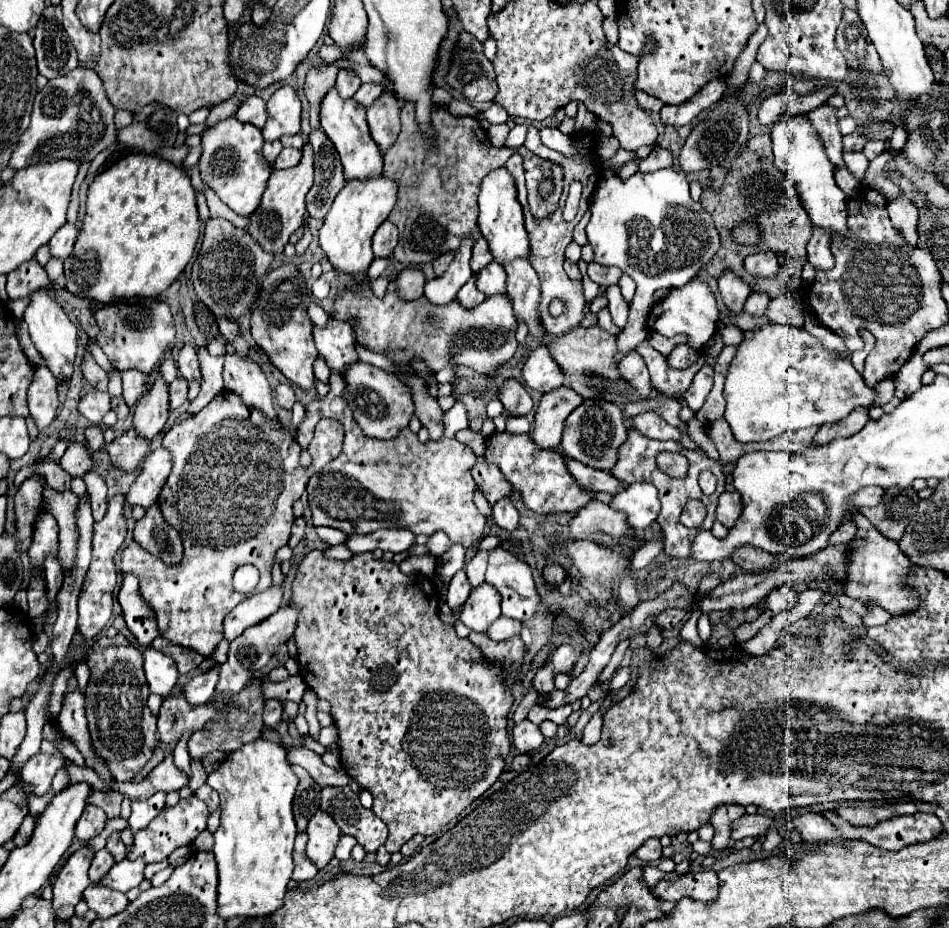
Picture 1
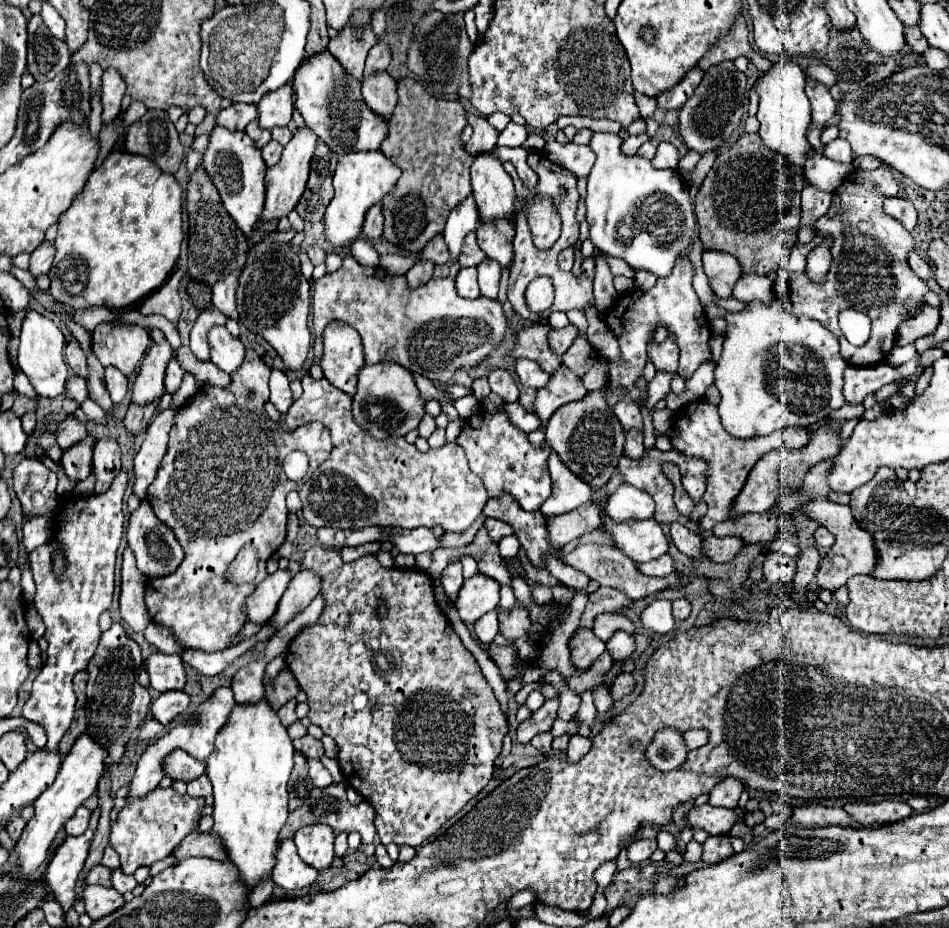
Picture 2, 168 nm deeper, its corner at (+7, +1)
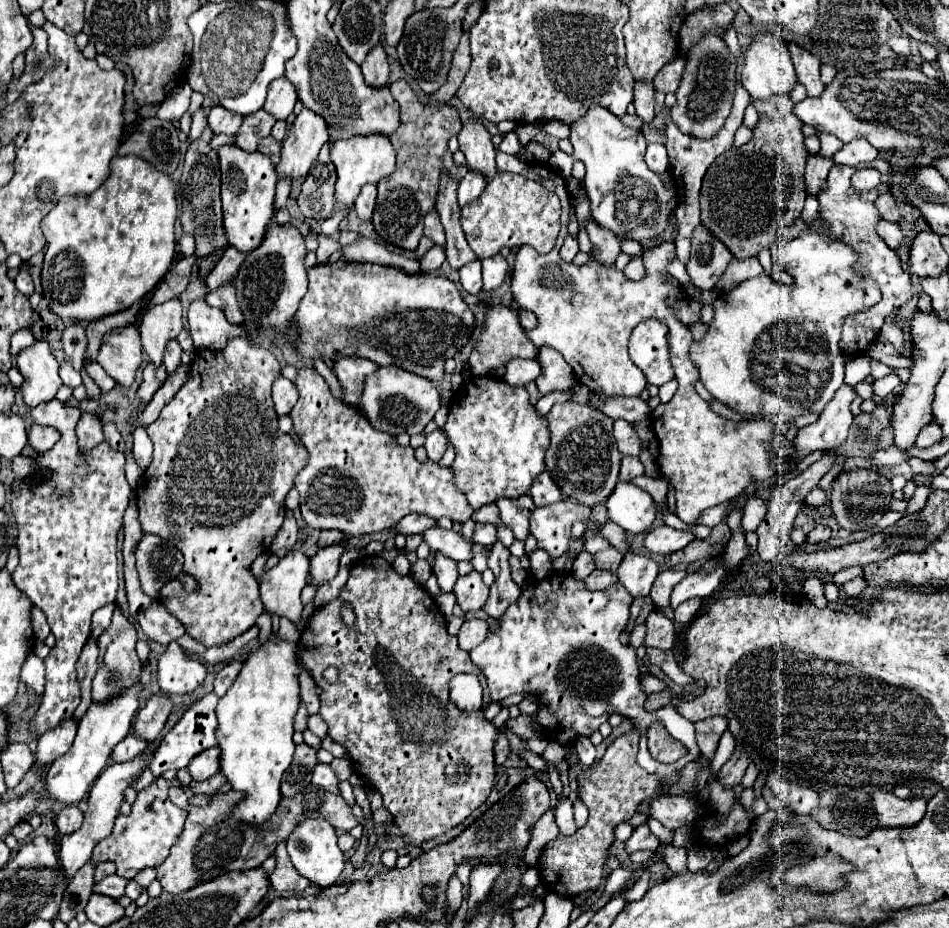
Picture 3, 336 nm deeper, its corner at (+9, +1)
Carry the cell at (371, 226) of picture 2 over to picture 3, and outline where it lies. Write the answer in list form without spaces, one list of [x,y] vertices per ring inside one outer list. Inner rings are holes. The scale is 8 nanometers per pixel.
[[[368,184],[368,186],[364,186],[364,190],[360,190],[360,194],[354,202],[354,210],[356,210],[358,218],[370,220],[372,212],[374,212],[374,204],[376,204],[376,184]]]

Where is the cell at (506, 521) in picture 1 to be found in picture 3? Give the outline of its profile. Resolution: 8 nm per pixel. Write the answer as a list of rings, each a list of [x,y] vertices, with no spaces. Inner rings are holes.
[[[476,524],[474,528],[474,534],[472,534],[472,540],[476,544],[482,544],[482,546],[492,546],[498,538],[496,538],[496,526],[494,524]]]

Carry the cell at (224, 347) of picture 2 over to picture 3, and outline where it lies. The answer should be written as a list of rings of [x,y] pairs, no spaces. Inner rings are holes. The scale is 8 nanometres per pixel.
[[[194,300],[188,308],[188,328],[194,338],[194,348],[214,348],[226,346],[228,338],[240,336],[242,328],[232,326],[220,308],[208,306],[204,300]]]

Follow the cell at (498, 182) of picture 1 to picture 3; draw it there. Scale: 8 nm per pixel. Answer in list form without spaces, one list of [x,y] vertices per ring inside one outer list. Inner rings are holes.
[[[470,116],[466,122],[462,122],[462,128],[458,132],[460,150],[466,156],[468,168],[482,172],[488,180],[496,174],[496,148],[492,144],[490,132],[484,128],[480,118]]]

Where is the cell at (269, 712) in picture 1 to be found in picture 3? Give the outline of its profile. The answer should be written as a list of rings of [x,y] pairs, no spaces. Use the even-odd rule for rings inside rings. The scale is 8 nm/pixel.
[[[232,660],[232,662],[224,664],[224,668],[216,674],[216,680],[214,680],[214,692],[216,692],[218,696],[224,696],[224,692],[232,686],[232,682],[236,680],[240,668],[242,668],[242,662]]]

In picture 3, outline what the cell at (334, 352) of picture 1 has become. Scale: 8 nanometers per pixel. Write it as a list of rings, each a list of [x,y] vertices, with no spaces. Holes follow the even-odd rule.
[[[346,356],[334,362],[334,374],[344,390],[344,404],[358,406],[360,394],[364,390],[364,378],[376,370],[378,366],[374,362],[358,356]]]

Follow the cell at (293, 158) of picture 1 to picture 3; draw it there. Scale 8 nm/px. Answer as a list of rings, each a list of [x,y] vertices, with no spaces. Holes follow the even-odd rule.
[[[266,136],[266,138],[260,140],[260,144],[258,144],[258,152],[266,154],[274,164],[280,162],[280,150],[282,150],[282,144],[276,142],[272,136]]]

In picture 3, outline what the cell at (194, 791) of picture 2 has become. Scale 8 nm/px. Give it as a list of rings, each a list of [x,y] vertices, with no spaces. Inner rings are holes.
[[[216,774],[216,776],[212,776],[212,778],[204,780],[204,782],[192,780],[188,788],[190,788],[194,794],[212,794],[212,796],[214,796],[224,784],[226,784],[226,782],[224,782],[224,776],[222,776],[222,774]]]

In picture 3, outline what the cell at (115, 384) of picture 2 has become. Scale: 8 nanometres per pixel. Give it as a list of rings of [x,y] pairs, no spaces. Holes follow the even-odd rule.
[[[88,360],[84,368],[86,368],[88,376],[102,388],[102,392],[108,392],[108,390],[112,390],[116,386],[116,382],[104,372],[104,368],[96,360]]]

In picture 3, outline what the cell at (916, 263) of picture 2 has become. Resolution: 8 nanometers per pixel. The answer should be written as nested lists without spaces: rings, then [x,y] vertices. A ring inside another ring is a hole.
[[[882,220],[882,222],[878,222],[878,232],[882,234],[884,242],[886,242],[890,248],[894,248],[894,250],[896,250],[896,248],[900,246],[902,230],[900,230],[900,226],[898,226],[898,224],[892,224],[892,222]]]

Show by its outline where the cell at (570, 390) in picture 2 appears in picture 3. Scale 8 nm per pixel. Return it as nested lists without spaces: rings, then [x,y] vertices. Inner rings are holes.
[[[540,346],[536,360],[542,366],[542,372],[536,378],[540,394],[548,394],[554,390],[568,390],[576,384],[572,366],[568,366],[568,362],[562,358],[558,350],[552,350],[550,346]]]

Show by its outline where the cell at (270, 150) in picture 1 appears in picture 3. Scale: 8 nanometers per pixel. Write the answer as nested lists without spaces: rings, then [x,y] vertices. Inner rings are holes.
[[[258,110],[256,114],[246,116],[236,134],[236,146],[254,152],[258,142],[270,134],[272,126],[274,126],[274,120],[266,110]]]

